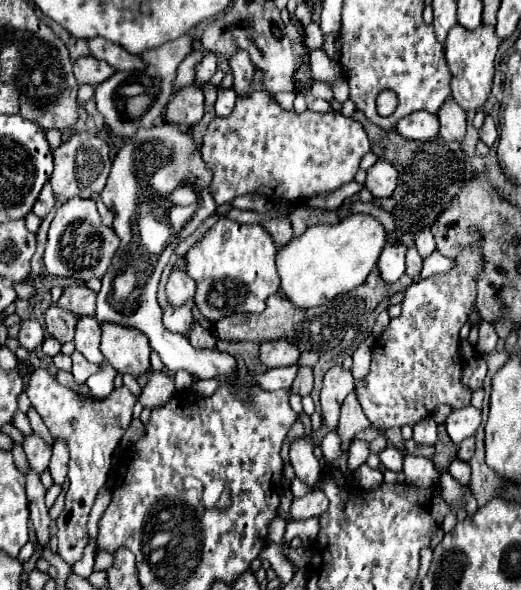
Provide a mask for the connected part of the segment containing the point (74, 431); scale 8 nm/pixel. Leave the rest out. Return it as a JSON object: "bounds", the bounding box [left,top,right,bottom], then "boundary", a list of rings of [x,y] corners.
{"bounds":[26,368,136,564],"boundary":[[[36,368],[30,376],[26,394],[32,402],[32,408],[42,416],[50,436],[56,442],[66,442],[68,448],[68,486],[66,486],[66,504],[62,514],[56,518],[56,538],[58,538],[58,556],[66,564],[74,564],[82,558],[82,550],[88,542],[86,520],[98,490],[104,486],[110,458],[114,448],[118,446],[122,434],[126,432],[132,420],[132,408],[136,396],[128,388],[116,388],[108,398],[94,400],[90,396],[82,396],[70,388],[60,386],[44,368]]]}

